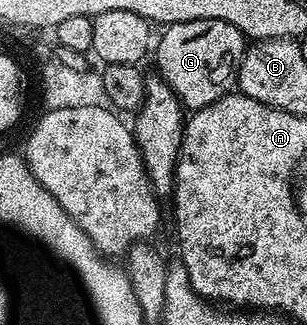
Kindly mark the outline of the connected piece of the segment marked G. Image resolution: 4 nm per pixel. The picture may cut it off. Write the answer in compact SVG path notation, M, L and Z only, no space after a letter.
M213 19L169 23L161 31L160 40L154 43L157 72L176 94L181 108L194 112L221 99L233 86L236 68L244 56L245 35L234 25Z

